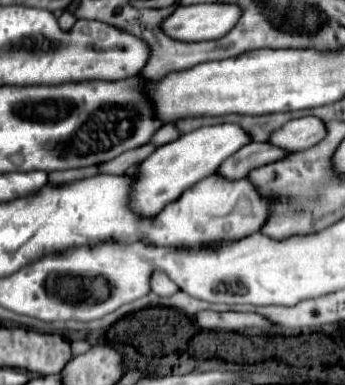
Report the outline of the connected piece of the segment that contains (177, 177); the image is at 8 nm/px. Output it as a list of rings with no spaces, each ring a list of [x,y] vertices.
[[[221,123],[221,125],[207,125],[201,129],[195,129],[191,133],[181,135],[177,141],[161,145],[155,149],[151,157],[147,157],[141,163],[141,169],[135,173],[137,185],[133,185],[133,205],[141,213],[157,213],[167,205],[167,201],[173,201],[173,197],[179,197],[183,189],[189,189],[195,185],[195,181],[201,181],[207,177],[207,173],[215,173],[217,167],[237,153],[243,145],[251,143],[251,135],[237,123]]]

